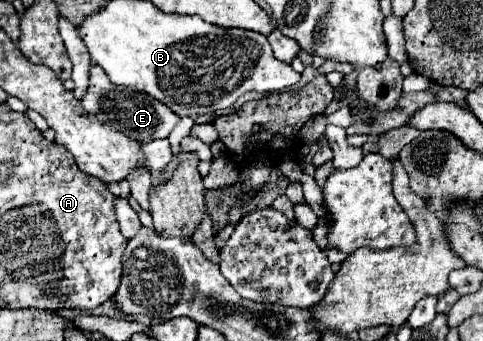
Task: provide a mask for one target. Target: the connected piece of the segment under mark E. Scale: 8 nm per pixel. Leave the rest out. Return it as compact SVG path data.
M98 66L90 68L90 86L82 100L82 108L90 114L96 114L100 120L106 120L110 126L122 130L126 136L142 144L152 142L156 138L168 138L172 128L180 122L180 118L162 102L146 96L144 92L128 92L126 88L112 84L106 72L102 72L102 68Z

